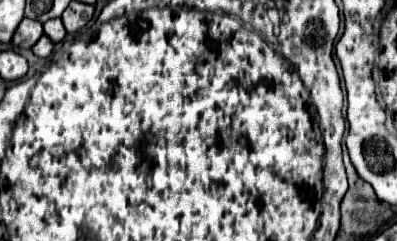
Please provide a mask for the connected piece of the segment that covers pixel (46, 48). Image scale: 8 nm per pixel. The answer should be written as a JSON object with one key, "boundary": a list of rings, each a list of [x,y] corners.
{"boundary":[[[43,34],[41,38],[39,38],[39,42],[33,46],[33,54],[35,56],[39,56],[39,58],[47,58],[49,54],[51,54],[51,50],[53,50],[53,42]]]}

